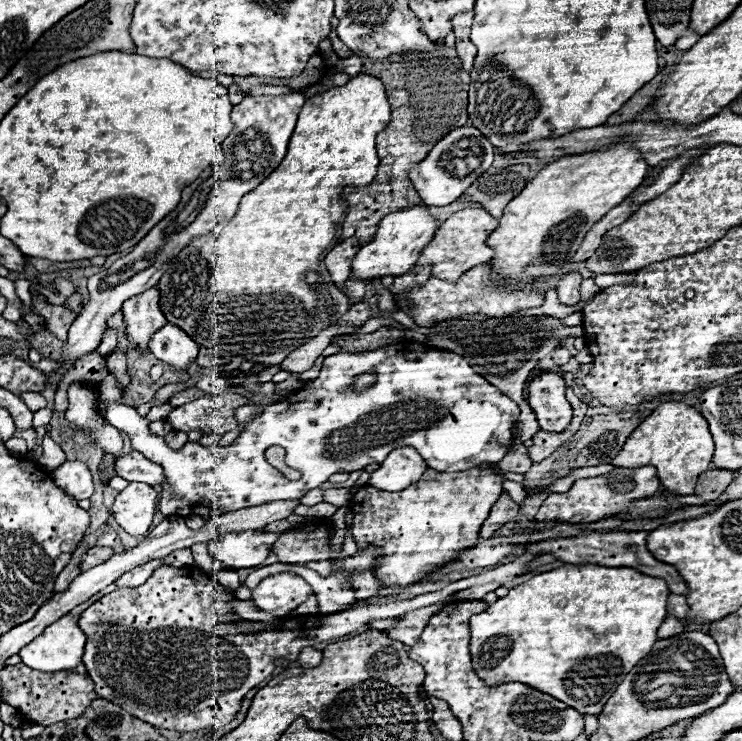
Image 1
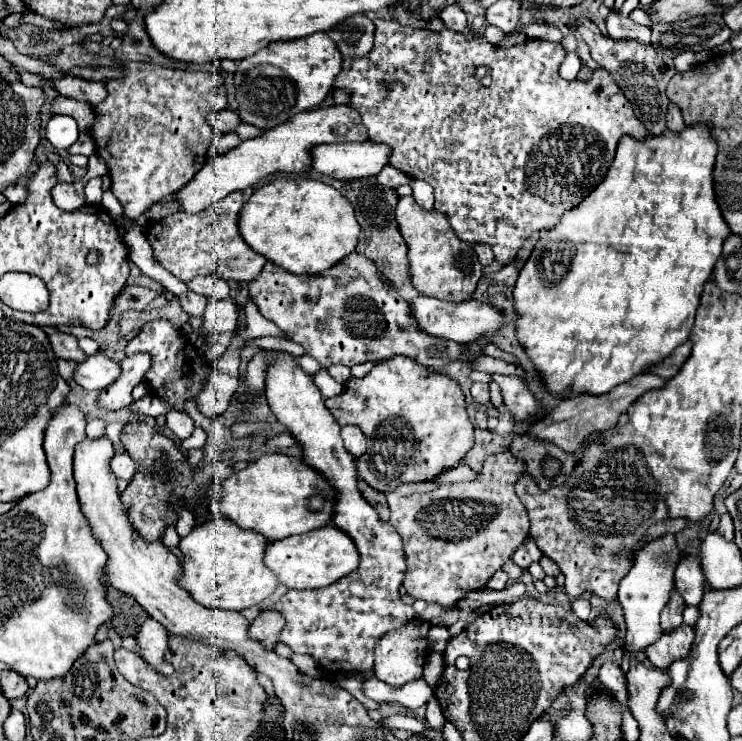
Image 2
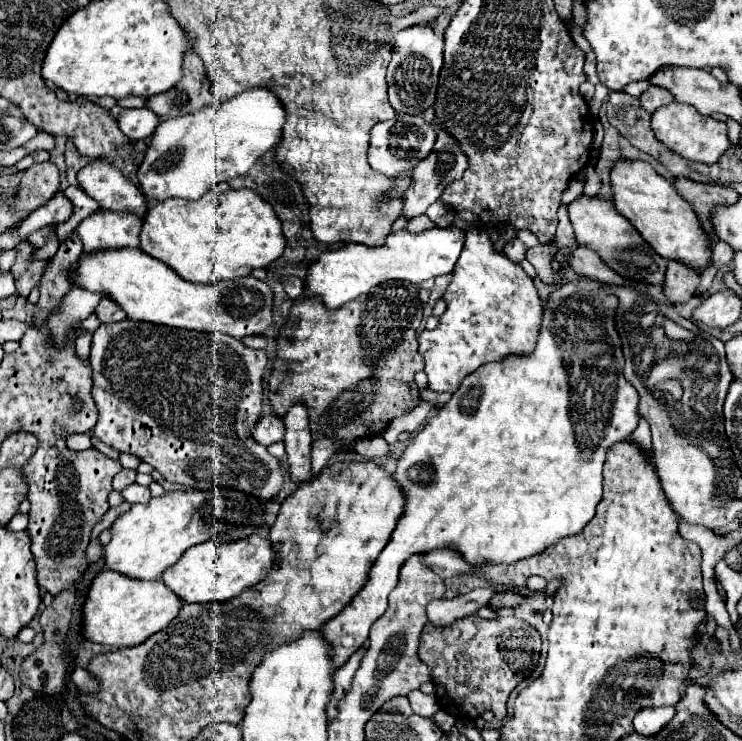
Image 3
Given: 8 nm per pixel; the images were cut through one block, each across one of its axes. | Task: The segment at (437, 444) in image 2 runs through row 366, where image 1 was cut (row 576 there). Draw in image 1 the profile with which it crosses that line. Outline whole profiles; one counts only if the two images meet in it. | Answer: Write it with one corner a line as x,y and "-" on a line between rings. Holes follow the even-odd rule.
472,468
460,474
438,474
436,470
426,470
416,484
402,492
384,492
372,486
360,488
350,500
350,510
354,514
352,536
360,550
364,550
366,544
382,548
376,568
372,568
374,578
378,578
384,588
408,588
424,582
424,574
430,574
436,566
448,562
448,558
456,558
456,550
468,550
468,546
474,546
480,538
482,522
488,518
492,504
502,494
502,482
504,478
490,470

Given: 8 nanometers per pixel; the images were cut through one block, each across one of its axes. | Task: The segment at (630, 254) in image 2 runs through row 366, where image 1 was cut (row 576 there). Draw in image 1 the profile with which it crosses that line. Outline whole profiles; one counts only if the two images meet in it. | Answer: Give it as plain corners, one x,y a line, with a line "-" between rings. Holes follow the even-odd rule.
564,564
562,568
536,574
528,582
512,588
504,598
498,598
482,614
470,618
472,668
488,686
522,682
566,702
580,714
598,716
616,686
658,640
656,632
666,616
666,598
668,586
664,580
640,574
634,568

